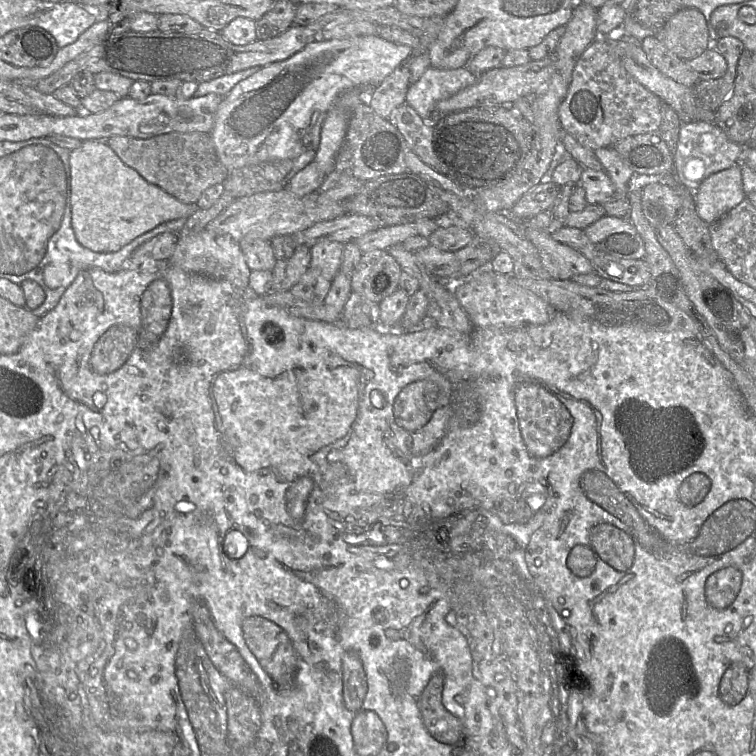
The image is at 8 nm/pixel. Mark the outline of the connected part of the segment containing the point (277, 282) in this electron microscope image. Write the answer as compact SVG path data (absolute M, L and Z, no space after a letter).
M299 245L295 247L294 253L289 259L276 259L276 264L272 270L273 292L290 291L309 269L311 258L311 248Z

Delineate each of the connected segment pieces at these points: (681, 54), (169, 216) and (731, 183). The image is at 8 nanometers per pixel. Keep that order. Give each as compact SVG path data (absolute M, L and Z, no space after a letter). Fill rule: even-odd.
M682 8L657 32L661 42L682 60L701 55L711 44L705 18L696 8Z
M86 140L70 152L71 225L75 238L94 252L116 252L158 225L192 216L198 207L185 204L147 182L102 140Z
M741 164L710 175L693 196L699 218L708 225L716 222L746 198L742 187Z

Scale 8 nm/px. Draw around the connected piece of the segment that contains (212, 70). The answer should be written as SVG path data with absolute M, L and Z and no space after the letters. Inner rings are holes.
M292 25L287 31L277 37L257 39L246 45L234 45L226 41L220 32L206 28L192 34L165 33L161 31L132 31L121 35L110 35L104 43L104 49L101 55L95 61L90 62L83 72L89 72L93 75L99 72L110 72L130 78L133 81L146 81L149 83L166 80L201 83L251 67L264 67L274 62L286 60L302 50L314 39L315 34L311 31L311 28L299 25Z

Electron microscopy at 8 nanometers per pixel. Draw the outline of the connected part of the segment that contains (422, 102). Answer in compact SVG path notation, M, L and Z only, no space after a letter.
M429 66L418 81L409 85L405 103L432 125L437 103L476 83L478 75L467 67L437 69Z

